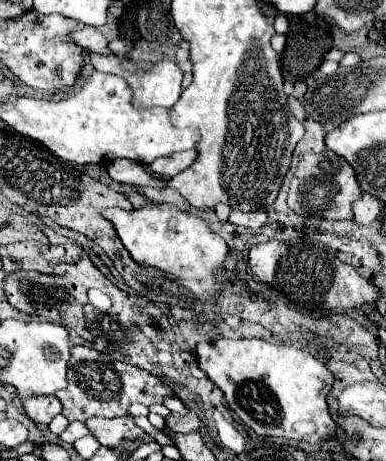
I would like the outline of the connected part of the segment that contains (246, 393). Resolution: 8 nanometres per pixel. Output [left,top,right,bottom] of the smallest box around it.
[196,338,338,444]

